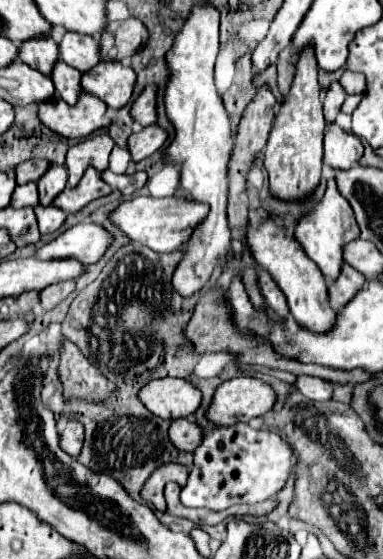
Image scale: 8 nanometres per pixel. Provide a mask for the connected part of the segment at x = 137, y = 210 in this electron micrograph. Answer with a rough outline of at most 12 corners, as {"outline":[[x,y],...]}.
{"outline":[[135,196],[109,220],[131,242],[171,252],[207,216],[183,198]]}

